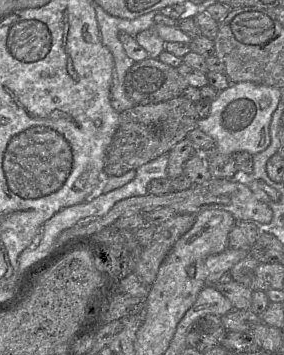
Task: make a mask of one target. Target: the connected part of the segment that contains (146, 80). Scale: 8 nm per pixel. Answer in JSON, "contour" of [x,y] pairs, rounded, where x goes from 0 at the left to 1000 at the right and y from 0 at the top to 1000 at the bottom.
{"contour":[[[532,161],[475,175],[447,200],[437,228],[440,262],[475,299],[641,270],[658,242],[655,223],[620,192]]]}

